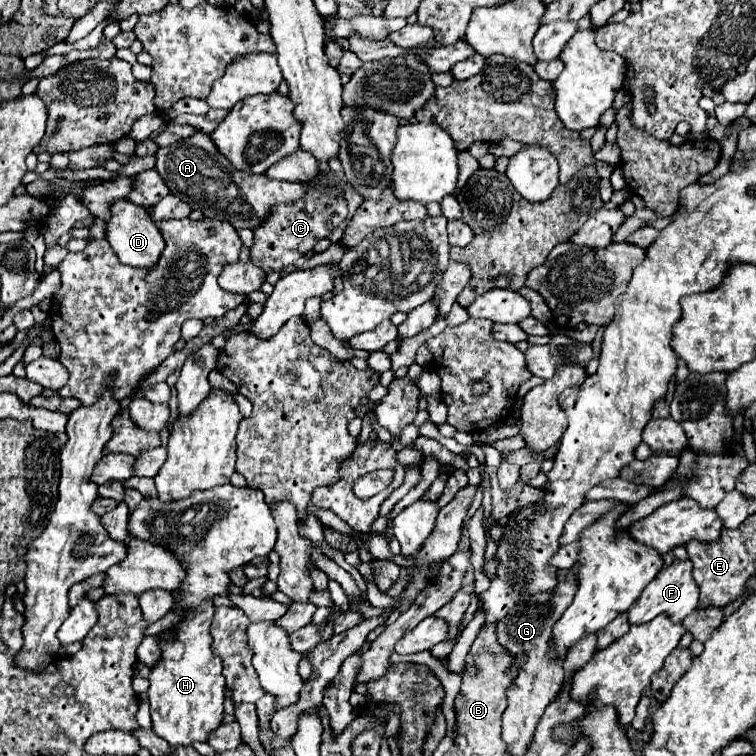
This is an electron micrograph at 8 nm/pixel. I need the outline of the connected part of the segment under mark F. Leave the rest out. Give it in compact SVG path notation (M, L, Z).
M674 560L672 566L660 570L658 576L644 588L640 600L636 600L628 610L630 624L646 624L648 620L656 618L658 614L668 614L668 618L676 624L682 624L684 618L698 606L700 590L692 578L692 562L690 560Z

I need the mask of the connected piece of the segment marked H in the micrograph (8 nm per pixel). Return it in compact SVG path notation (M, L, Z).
M232 484L214 486L214 488L202 490L202 492L198 490L198 492L194 492L190 498L186 498L186 500L168 502L168 504L158 502L158 498L144 498L144 502L140 502L138 508L136 508L136 510L132 512L132 516L130 516L128 532L130 532L132 536L136 536L136 538L150 540L152 544L160 544L160 546L164 546L166 550L170 550L170 552L174 552L176 556L182 558L182 562L184 562L184 566L186 566L186 580L184 580L182 586L180 586L182 600L176 604L176 608L190 608L190 610L192 610L192 614L176 626L176 628L178 628L176 640L174 640L174 642L164 642L164 646L162 646L162 660L160 660L160 664L156 664L156 666L152 668L150 678L148 678L148 680L150 680L148 696L150 696L150 712L152 712L152 730L154 730L158 736L162 736L170 746L192 746L192 744L198 742L198 740L200 740L200 742L208 742L210 732L216 730L216 728L222 724L222 720L224 720L224 690L226 690L226 682L224 682L224 676L222 676L222 662L220 662L220 658L212 656L212 648L210 648L212 636L210 636L208 632L210 632L210 622L212 622L212 612L214 612L214 606L212 606L210 600L212 600L212 596L216 596L216 594L220 594L220 596L226 596L226 594L228 594L228 584L230 584L228 572L230 572L230 570L248 564L248 562L250 562L252 558L256 558L256 556L268 556L268 554L272 552L272 548L274 548L274 544L276 544L276 524L274 524L270 506L264 502L262 490L252 490L252 488L248 488L248 486L238 488L238 486L232 486Z

